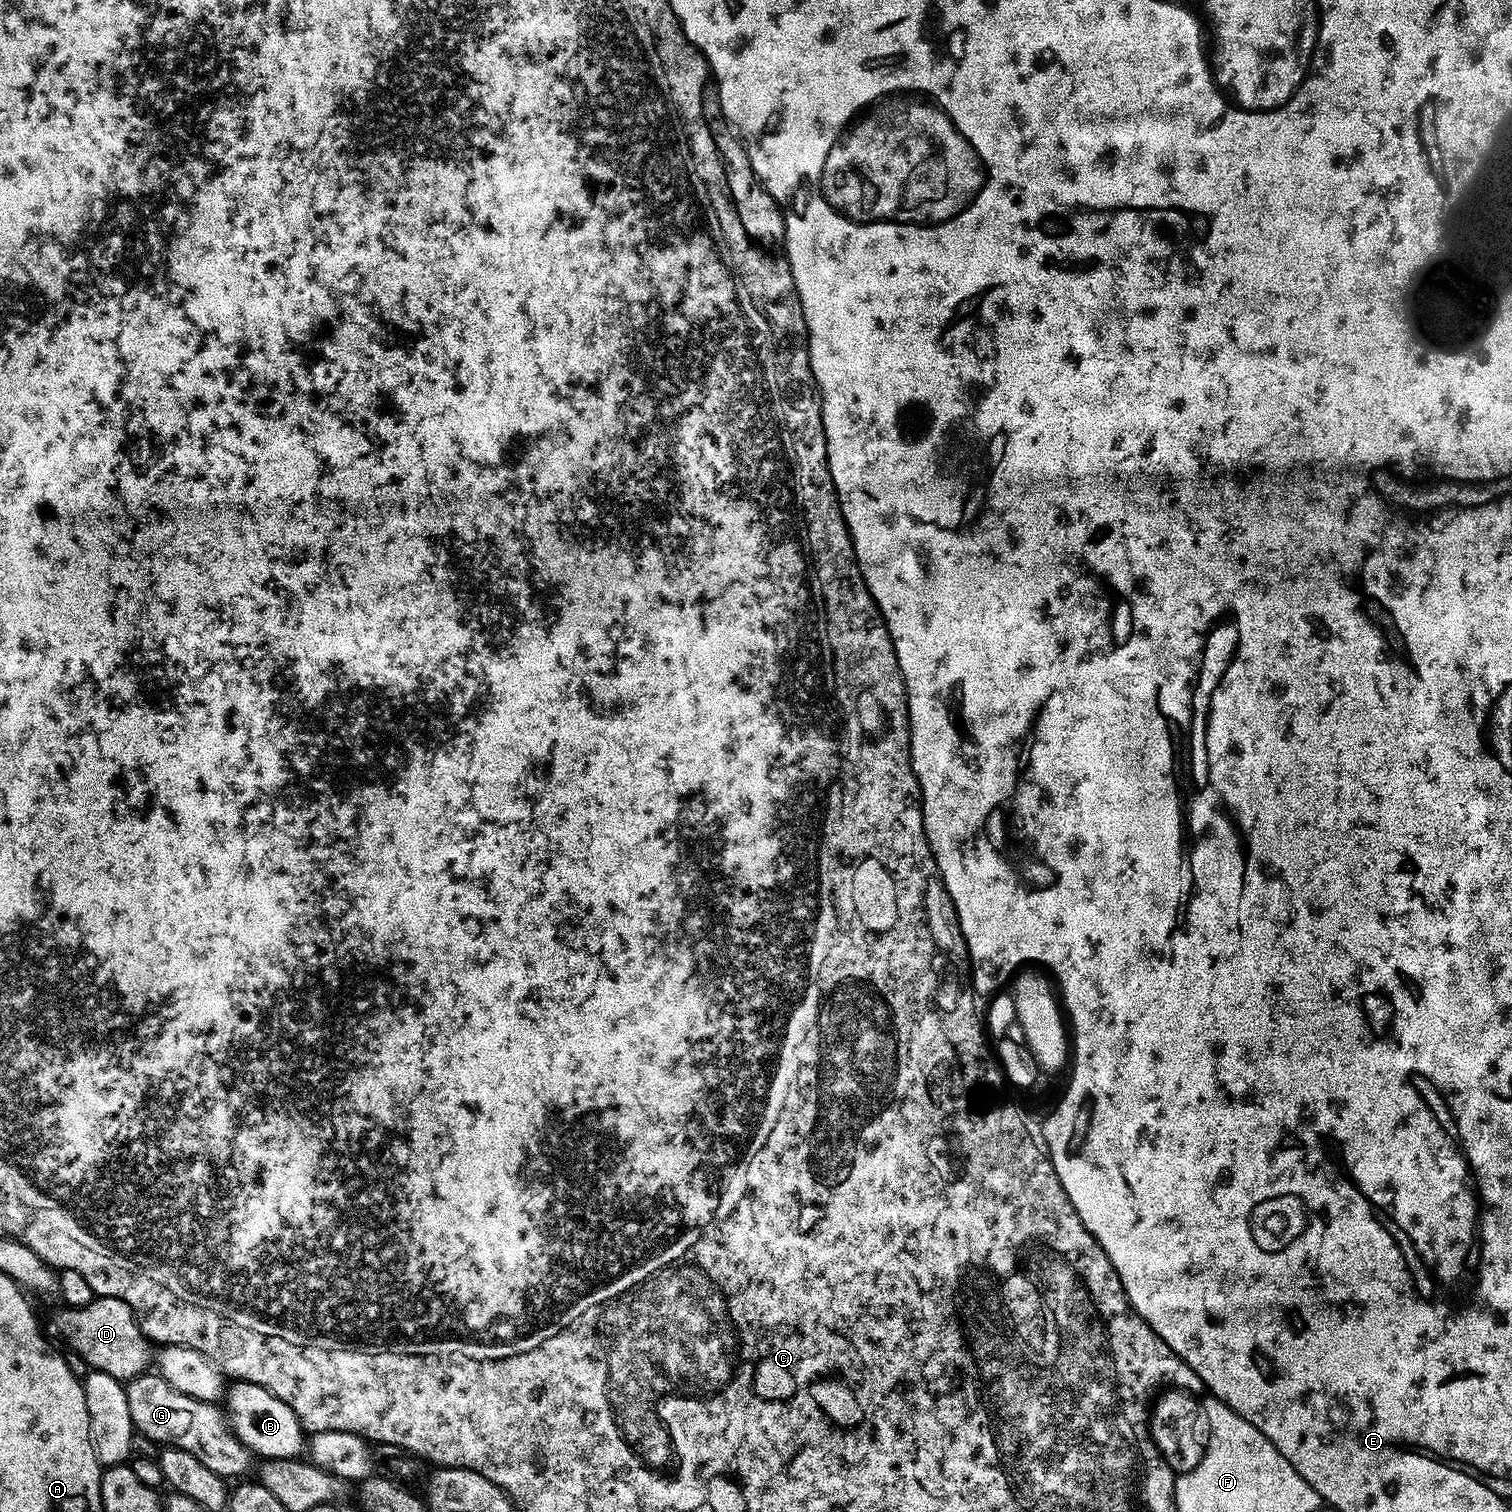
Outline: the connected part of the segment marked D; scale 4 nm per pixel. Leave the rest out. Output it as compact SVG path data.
M97 1296L95 1300L90 1302L90 1306L74 1308L65 1311L65 1313L64 1336L68 1339L67 1347L73 1352L82 1354L82 1358L86 1358L89 1369L110 1374L121 1382L133 1380L134 1377L145 1375L149 1371L150 1354L148 1358L148 1347L150 1347L150 1341L145 1336L144 1331L141 1330L140 1321L136 1319L136 1313L126 1302L109 1296Z

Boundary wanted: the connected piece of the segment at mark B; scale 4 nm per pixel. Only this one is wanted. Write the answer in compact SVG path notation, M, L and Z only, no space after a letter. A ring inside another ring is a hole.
M233 1383L226 1394L226 1415L233 1431L249 1451L257 1457L270 1460L295 1460L306 1448L306 1429L300 1425L300 1419L282 1402L274 1398L270 1390L257 1384Z

